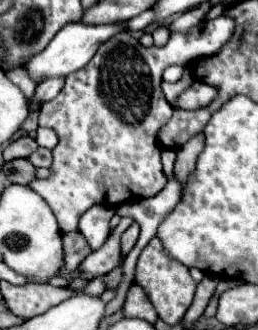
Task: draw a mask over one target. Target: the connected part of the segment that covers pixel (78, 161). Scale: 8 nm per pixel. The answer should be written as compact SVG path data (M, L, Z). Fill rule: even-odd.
M227 16L209 20L209 42L197 42L197 26L189 32L171 33L167 44L161 48L145 48L129 32L121 32L101 44L85 68L67 76L65 88L57 94L57 98L43 104L39 112L39 126L53 128L59 134L59 144L53 148L51 176L47 180L31 182L29 188L37 190L37 194L51 206L59 228L65 234L77 230L79 216L91 206L119 206L135 198L151 198L165 188L167 176L159 156L161 148L157 146L157 130L171 118L173 106L163 98L161 74L167 66L187 66L191 60L195 62L207 54L217 52L231 38L231 34L233 20Z

